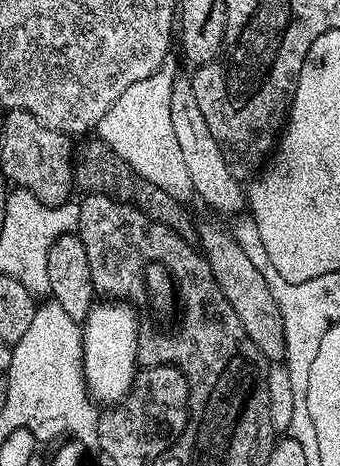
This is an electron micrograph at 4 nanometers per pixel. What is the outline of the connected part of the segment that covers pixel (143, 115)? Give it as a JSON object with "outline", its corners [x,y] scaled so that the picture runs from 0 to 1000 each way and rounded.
{"outline":[[[494,127],[444,165],[388,178],[388,187],[329,221],[306,255],[294,255],[282,285],[376,358],[388,358],[388,367],[400,367],[400,376],[424,376],[435,393],[459,393],[459,401],[494,410],[515,429],[547,436],[556,423],[574,421],[571,395],[506,273],[506,178],[526,157],[509,129]]]}

